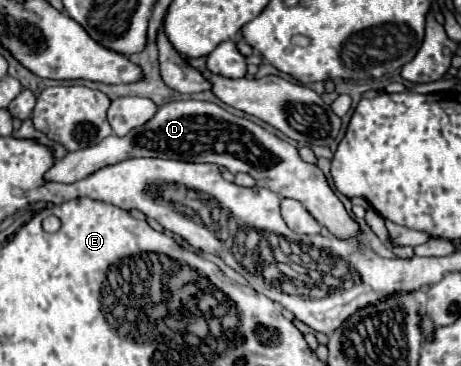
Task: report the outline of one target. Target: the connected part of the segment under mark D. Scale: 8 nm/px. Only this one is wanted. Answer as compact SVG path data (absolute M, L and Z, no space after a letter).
M207 101L165 103L151 121L147 121L143 127L133 129L125 137L111 135L93 147L67 153L63 159L55 161L53 167L45 173L45 181L47 183L57 181L69 185L93 175L93 171L99 171L101 167L131 157L161 157L161 159L181 159L181 161L195 161L195 163L215 163L227 167L231 173L249 173L273 193L299 201L317 219L317 223L323 225L333 237L351 239L361 235L359 223L353 217L349 217L347 209L333 193L327 177L317 165L305 163L291 143Z

